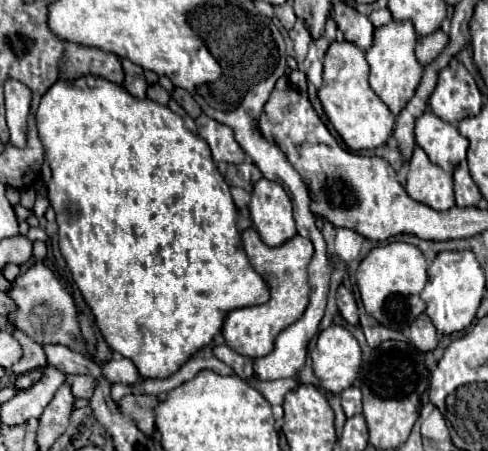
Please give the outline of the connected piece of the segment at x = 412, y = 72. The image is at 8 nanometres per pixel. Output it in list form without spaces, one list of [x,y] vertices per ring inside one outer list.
[[[391,19],[387,25],[375,29],[373,45],[365,51],[365,57],[371,67],[369,85],[383,99],[383,103],[391,109],[393,115],[399,115],[399,111],[407,105],[423,75],[423,65],[415,57],[415,43],[417,43],[417,33],[413,23]]]

